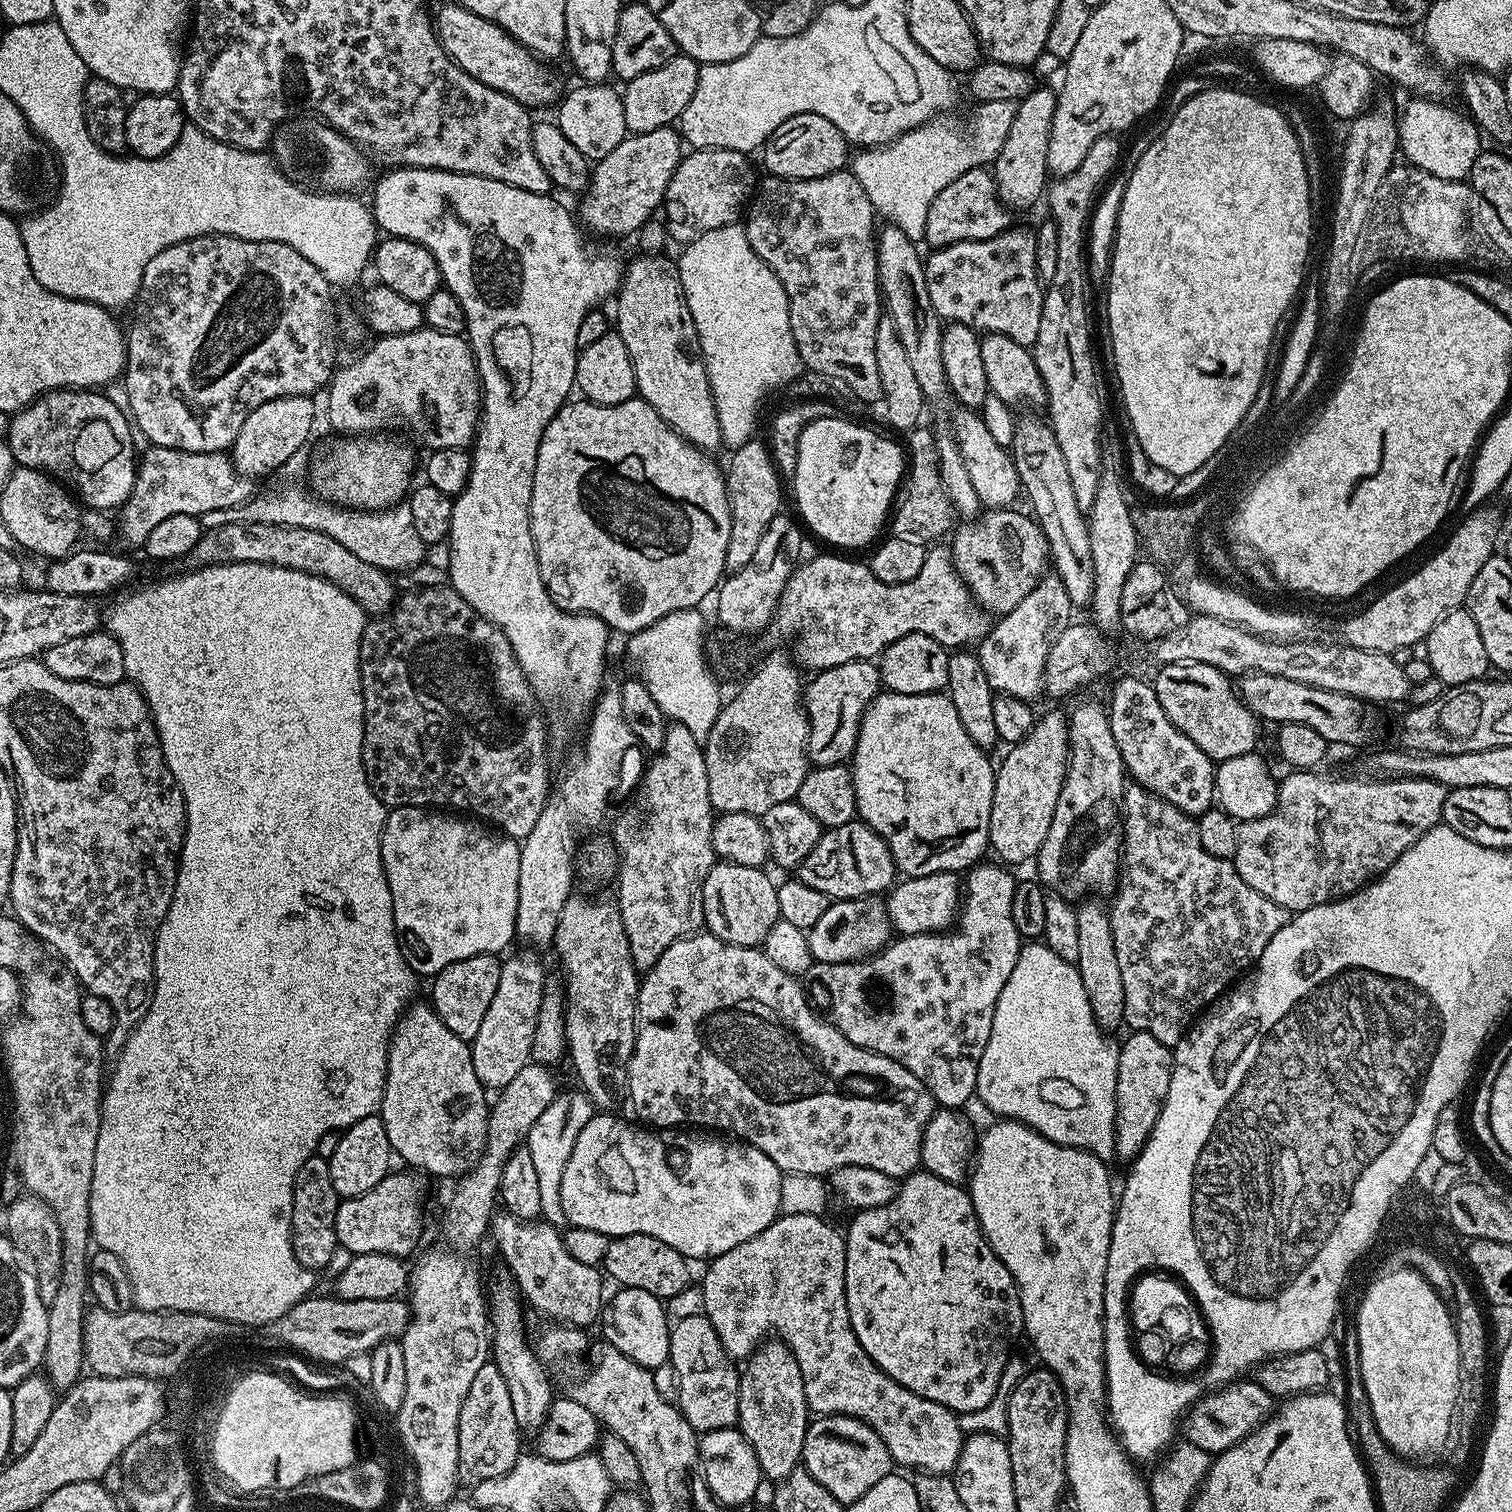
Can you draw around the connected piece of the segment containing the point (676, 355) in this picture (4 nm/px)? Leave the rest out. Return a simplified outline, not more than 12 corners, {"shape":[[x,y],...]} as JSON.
{"shape":[[640,254],[614,297],[639,399],[695,448],[718,414],[677,265]]}

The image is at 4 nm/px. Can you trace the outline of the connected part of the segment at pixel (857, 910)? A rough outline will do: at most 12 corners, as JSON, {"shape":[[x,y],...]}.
{"shape":[[876,896],[833,901],[806,935],[815,963],[875,955],[892,938]]}

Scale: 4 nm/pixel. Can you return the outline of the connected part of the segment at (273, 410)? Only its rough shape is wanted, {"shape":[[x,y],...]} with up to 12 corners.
{"shape":[[312,396],[262,402],[242,422],[230,459],[268,476],[304,443]]}

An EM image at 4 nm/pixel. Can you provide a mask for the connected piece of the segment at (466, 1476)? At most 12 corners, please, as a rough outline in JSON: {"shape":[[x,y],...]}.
{"shape":[[478,1370],[458,1414],[460,1484],[522,1455],[506,1378]]}

